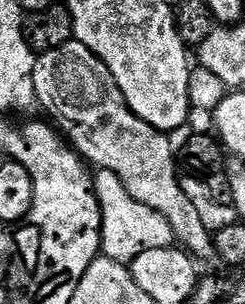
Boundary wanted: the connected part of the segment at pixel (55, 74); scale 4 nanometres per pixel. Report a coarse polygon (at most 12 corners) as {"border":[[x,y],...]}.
{"border":[[71,40],[37,55],[38,106],[91,167],[160,212],[195,259],[211,231],[176,146]]}

